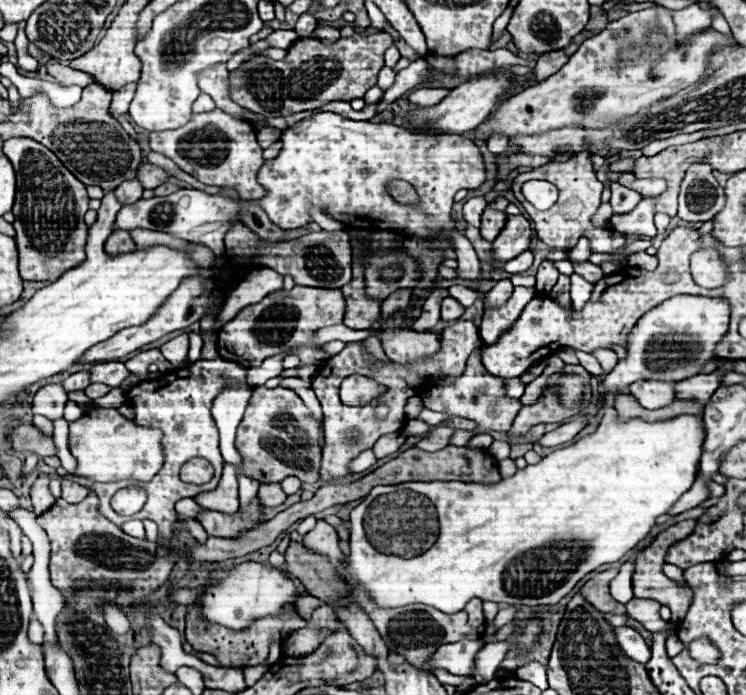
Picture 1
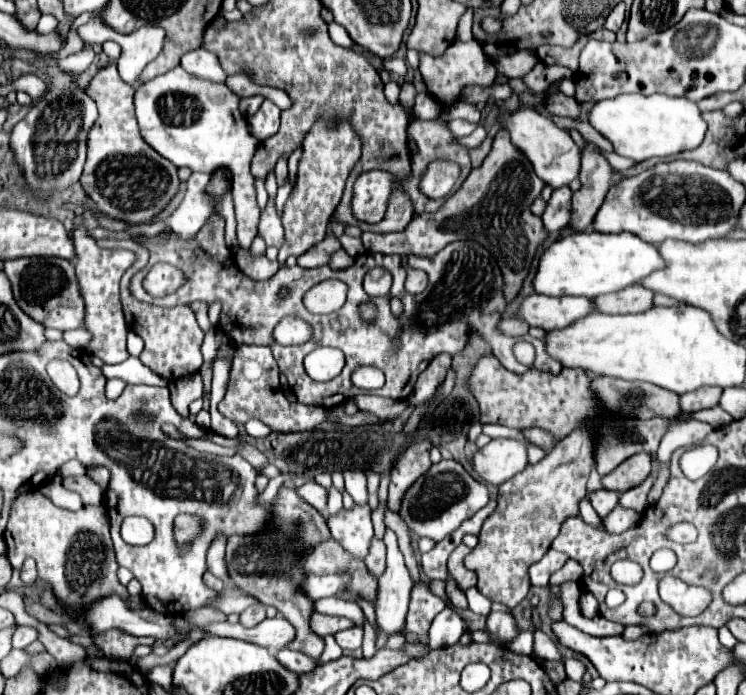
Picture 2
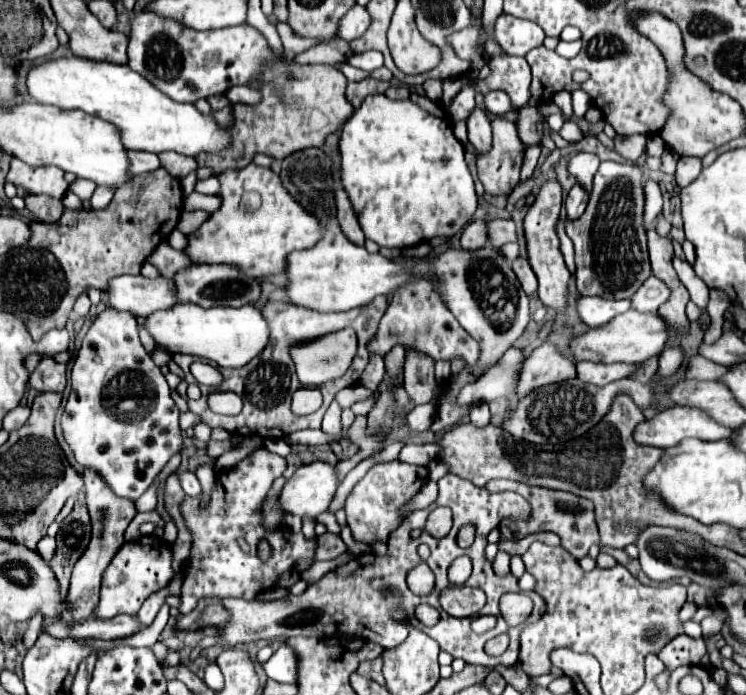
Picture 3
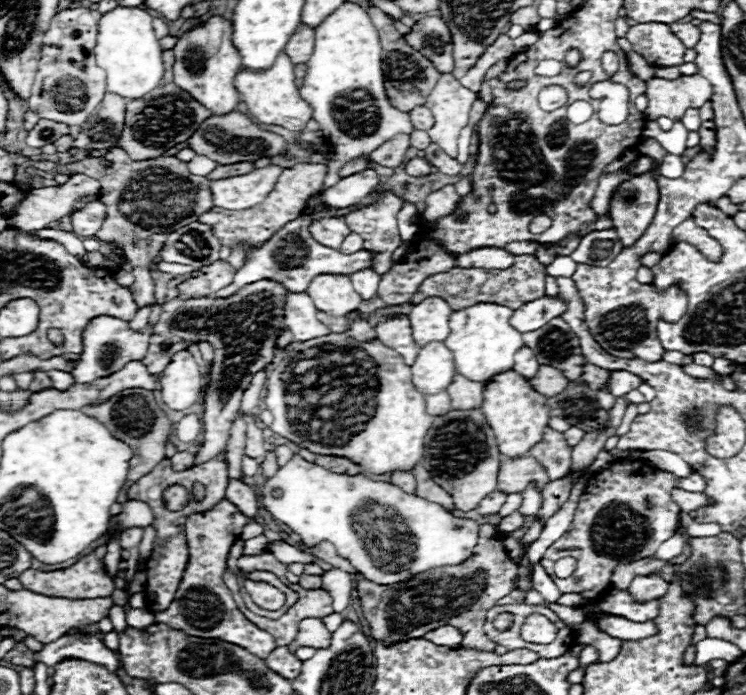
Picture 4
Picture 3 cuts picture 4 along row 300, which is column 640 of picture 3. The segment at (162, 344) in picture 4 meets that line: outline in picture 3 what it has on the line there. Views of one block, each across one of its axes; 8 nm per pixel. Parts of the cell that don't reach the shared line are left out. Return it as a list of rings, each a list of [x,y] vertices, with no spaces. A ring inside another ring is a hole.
[[[602,162],[598,172],[594,174],[590,202],[586,212],[578,220],[566,220],[566,234],[574,242],[576,250],[576,286],[580,294],[586,296],[600,296],[600,298],[630,298],[642,282],[652,274],[648,248],[646,248],[646,228],[644,228],[644,176],[636,164],[622,164],[622,162]]]

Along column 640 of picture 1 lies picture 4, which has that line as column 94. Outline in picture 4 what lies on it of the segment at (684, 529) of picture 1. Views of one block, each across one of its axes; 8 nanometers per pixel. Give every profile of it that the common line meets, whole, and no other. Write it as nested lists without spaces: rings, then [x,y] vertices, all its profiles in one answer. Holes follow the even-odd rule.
[[[88,554],[80,558],[76,564],[64,568],[64,570],[52,570],[52,572],[40,572],[40,570],[28,570],[18,576],[22,586],[26,590],[32,590],[36,594],[44,596],[56,596],[56,598],[70,598],[70,600],[86,600],[86,598],[102,598],[112,596],[114,592],[114,580],[108,576],[104,560],[96,558],[96,554]]]

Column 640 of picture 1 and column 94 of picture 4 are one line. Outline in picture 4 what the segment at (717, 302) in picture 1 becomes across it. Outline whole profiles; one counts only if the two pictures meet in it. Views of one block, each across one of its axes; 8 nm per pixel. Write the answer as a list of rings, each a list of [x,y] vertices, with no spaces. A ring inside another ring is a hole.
[[[96,316],[94,320],[90,320],[90,324],[86,326],[84,332],[84,340],[86,340],[86,352],[82,352],[80,360],[76,362],[72,376],[74,382],[82,382],[88,384],[96,378],[104,378],[110,376],[118,370],[122,370],[130,360],[142,360],[148,352],[148,338],[152,336],[152,326],[146,326],[142,330],[130,330],[128,322],[118,320],[114,316]]]

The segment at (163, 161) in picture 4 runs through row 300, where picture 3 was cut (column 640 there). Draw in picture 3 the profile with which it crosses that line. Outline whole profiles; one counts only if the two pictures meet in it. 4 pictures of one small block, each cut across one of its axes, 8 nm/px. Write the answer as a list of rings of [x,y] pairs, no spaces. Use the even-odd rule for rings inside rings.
[[[616,134],[614,138],[614,150],[630,162],[636,162],[642,156],[644,144],[646,144],[646,136],[640,136],[640,134],[634,134],[634,136]]]

